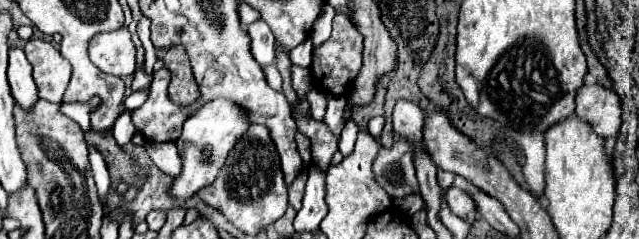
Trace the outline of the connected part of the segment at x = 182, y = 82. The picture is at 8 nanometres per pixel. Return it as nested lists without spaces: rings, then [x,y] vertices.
[[[181,45],[175,47],[155,47],[157,59],[163,59],[165,67],[171,71],[169,83],[169,97],[179,107],[189,107],[199,99],[199,85],[191,73],[191,65],[187,53]]]

